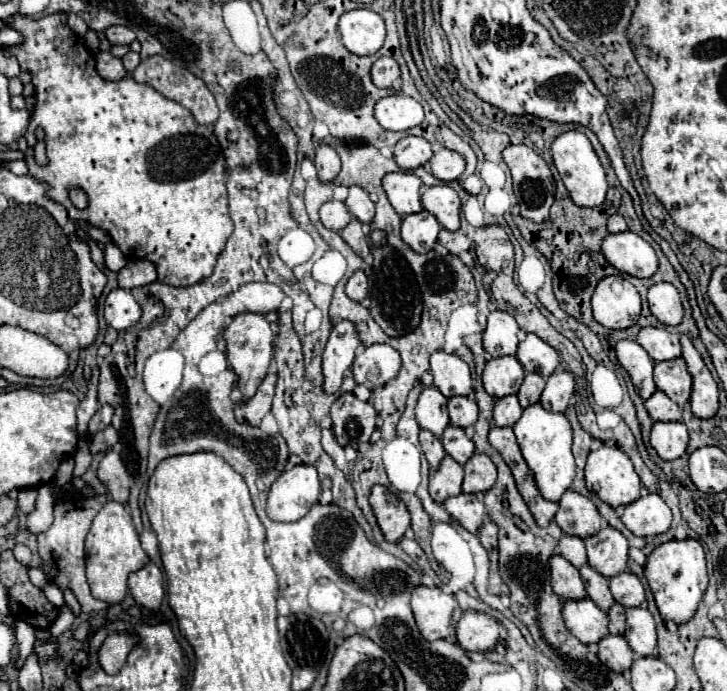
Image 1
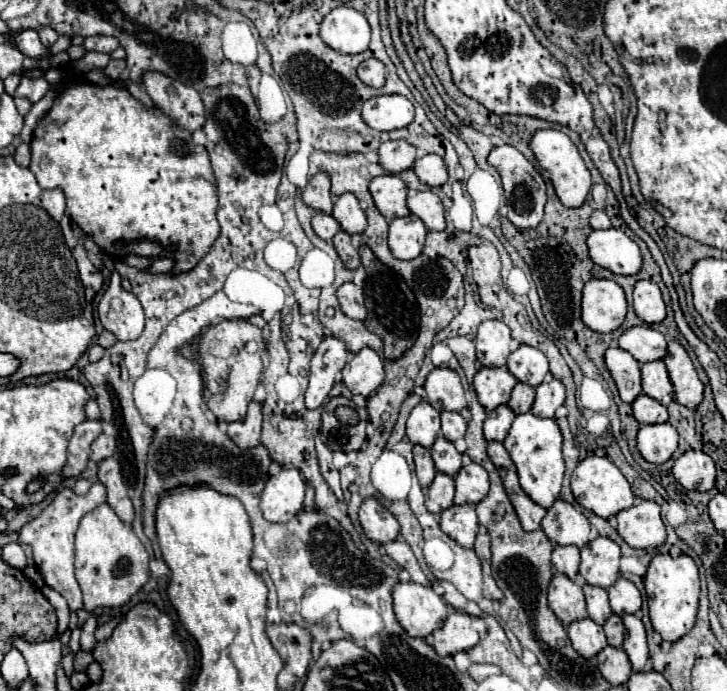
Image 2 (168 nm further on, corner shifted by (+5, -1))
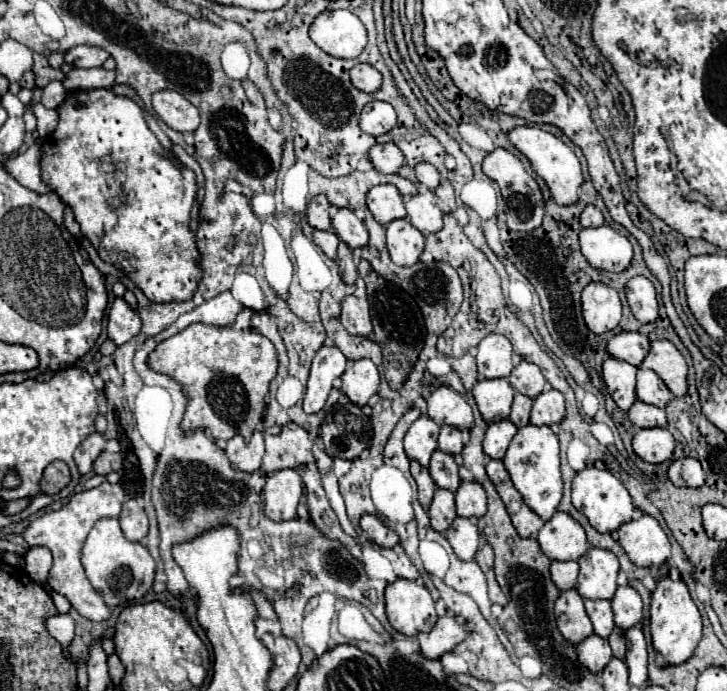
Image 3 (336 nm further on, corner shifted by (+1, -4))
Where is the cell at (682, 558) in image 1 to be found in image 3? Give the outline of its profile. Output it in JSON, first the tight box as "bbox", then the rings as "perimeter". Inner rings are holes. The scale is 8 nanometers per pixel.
{"bbox":[650,577,702,665],"perimeter":[[[662,577],[658,581],[658,587],[650,603],[650,633],[656,653],[660,653],[668,665],[682,665],[692,657],[702,637],[702,619],[682,579],[672,581],[670,577]]]}

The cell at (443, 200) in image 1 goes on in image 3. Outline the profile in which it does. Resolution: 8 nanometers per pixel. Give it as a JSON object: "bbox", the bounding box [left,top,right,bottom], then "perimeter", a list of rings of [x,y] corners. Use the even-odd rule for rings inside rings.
{"bbox":[406,191,444,233],"perimeter":[[[420,191],[414,197],[406,201],[406,213],[410,217],[410,223],[422,233],[436,233],[442,229],[442,217],[444,213],[438,207],[436,195],[432,191]]]}

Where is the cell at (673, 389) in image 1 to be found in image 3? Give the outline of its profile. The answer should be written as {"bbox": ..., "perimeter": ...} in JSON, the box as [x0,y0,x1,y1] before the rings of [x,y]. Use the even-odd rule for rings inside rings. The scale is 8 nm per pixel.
{"bbox":[636,369,672,409],"perimeter":[[[640,369],[636,377],[636,397],[642,403],[656,405],[660,409],[666,407],[666,403],[672,399],[672,393],[664,385],[664,381],[650,369]]]}

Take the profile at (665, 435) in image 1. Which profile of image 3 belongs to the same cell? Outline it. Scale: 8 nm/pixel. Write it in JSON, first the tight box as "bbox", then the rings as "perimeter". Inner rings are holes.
{"bbox":[632,429,674,463],"perimeter":[[[636,429],[632,439],[634,453],[648,463],[662,463],[672,457],[674,437],[668,429]]]}

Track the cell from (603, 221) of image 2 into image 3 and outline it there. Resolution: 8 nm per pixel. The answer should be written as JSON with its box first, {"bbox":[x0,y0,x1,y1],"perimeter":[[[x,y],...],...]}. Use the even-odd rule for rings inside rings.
{"bbox":[580,205,604,227],"perimeter":[[[586,205],[580,217],[580,225],[582,227],[600,227],[604,223],[604,217],[600,213],[600,209],[596,209],[594,205]]]}

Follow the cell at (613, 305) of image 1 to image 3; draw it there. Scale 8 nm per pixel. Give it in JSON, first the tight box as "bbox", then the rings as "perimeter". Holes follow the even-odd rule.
{"bbox":[582,283,622,333],"perimeter":[[[590,283],[582,291],[582,317],[592,333],[612,331],[622,315],[618,293],[604,283]]]}

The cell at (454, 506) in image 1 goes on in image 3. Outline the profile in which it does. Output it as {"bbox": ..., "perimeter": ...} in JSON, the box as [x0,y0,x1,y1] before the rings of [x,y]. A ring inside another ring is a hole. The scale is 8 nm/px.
{"bbox":[446,517,480,561],"perimeter":[[[456,517],[452,527],[446,531],[446,539],[452,545],[458,559],[462,559],[462,561],[474,559],[478,545],[480,545],[478,527],[474,525],[474,521],[462,519],[462,517]]]}

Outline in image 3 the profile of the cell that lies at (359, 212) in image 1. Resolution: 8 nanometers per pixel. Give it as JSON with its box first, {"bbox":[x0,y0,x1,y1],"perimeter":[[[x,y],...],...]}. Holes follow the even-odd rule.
{"bbox":[332,209,368,249],"perimeter":[[[338,209],[336,215],[332,217],[332,227],[334,227],[334,233],[350,249],[364,247],[368,243],[368,231],[366,231],[364,223],[350,209]]]}

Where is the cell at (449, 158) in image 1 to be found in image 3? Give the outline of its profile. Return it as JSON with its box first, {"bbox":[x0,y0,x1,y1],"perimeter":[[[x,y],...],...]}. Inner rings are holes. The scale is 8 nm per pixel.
{"bbox":[414,163,440,191],"perimeter":[[[418,163],[414,167],[414,171],[416,171],[418,183],[424,185],[424,187],[428,187],[430,191],[434,191],[440,185],[440,173],[436,171],[434,165],[430,165],[430,163]]]}

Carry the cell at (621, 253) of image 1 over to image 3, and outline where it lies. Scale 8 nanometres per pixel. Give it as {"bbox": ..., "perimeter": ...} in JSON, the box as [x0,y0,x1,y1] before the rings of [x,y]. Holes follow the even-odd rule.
{"bbox":[578,225,632,273],"perimeter":[[[608,225],[582,229],[578,241],[582,255],[594,269],[620,273],[632,261],[630,241]]]}

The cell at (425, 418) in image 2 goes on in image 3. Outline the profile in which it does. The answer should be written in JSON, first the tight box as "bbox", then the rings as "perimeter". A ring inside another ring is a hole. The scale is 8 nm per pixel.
{"bbox":[404,415,440,467],"perimeter":[[[426,415],[418,417],[406,437],[404,437],[404,451],[406,451],[406,457],[410,461],[418,461],[422,467],[428,467],[428,461],[430,461],[430,455],[436,451],[438,447],[438,431],[440,427],[428,419]]]}

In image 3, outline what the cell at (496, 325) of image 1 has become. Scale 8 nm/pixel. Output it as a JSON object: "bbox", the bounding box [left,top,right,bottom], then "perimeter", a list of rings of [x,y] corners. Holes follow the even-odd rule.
{"bbox":[478,335,512,379],"perimeter":[[[488,335],[478,345],[480,379],[506,379],[512,371],[512,345],[504,335]]]}

